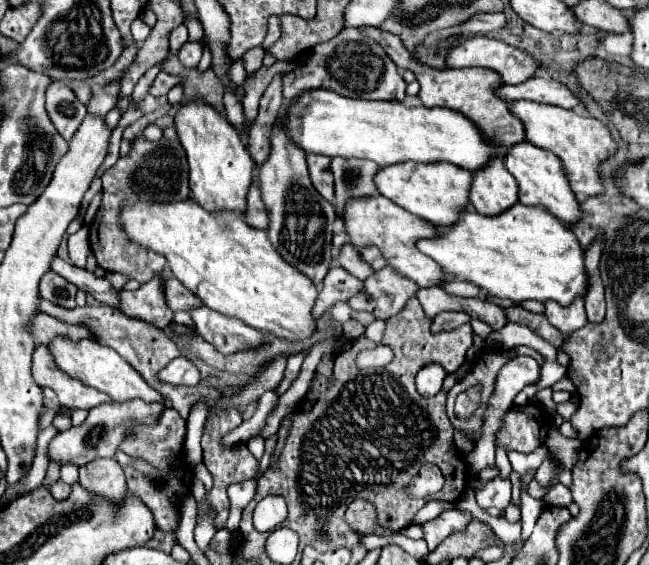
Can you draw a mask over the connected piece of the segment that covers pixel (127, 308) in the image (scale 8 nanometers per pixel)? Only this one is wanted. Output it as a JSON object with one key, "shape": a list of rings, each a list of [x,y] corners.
{"shape":[[[161,275],[143,283],[137,291],[121,291],[117,309],[133,319],[145,321],[159,329],[165,329],[173,321],[173,311],[165,305]]]}

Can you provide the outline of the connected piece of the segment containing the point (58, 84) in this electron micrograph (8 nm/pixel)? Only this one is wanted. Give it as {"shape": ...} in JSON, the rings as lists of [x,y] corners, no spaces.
{"shape":[[[53,81],[53,85],[47,87],[47,113],[59,133],[67,137],[67,141],[73,137],[73,133],[79,129],[87,115],[87,107],[77,99],[77,95],[71,91],[69,85],[63,81]]]}

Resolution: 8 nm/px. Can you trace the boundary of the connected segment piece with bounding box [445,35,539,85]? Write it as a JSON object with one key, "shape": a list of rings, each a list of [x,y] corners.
{"shape":[[[475,35],[463,39],[453,47],[445,59],[447,67],[485,67],[499,73],[503,83],[523,83],[533,77],[539,63],[525,51],[515,49],[503,41]]]}

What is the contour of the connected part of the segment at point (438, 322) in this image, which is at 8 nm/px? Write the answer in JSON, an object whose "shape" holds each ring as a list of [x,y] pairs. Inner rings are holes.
{"shape":[[[439,313],[433,323],[431,323],[431,331],[439,333],[439,331],[451,331],[457,329],[463,323],[469,323],[469,315],[467,313]]]}

